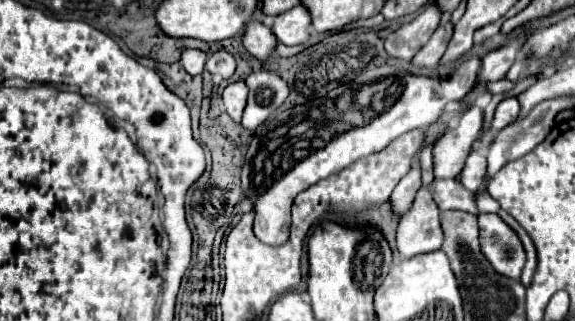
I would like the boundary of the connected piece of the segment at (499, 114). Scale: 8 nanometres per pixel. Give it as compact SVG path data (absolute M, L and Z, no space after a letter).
M515 97L503 99L503 101L497 105L497 109L495 109L495 119L493 119L491 127L493 127L495 131L501 131L501 129L507 127L511 121L515 121L517 113L519 113L519 101L517 101Z

